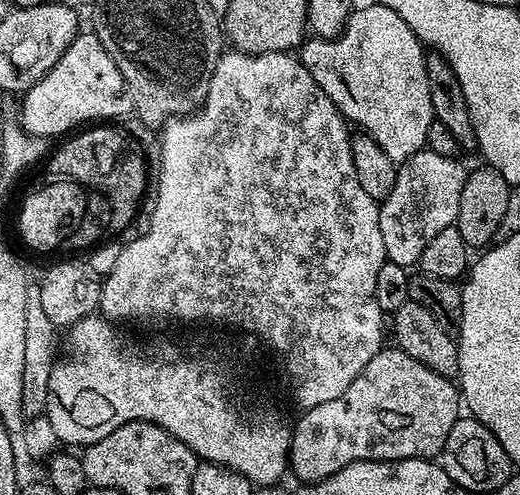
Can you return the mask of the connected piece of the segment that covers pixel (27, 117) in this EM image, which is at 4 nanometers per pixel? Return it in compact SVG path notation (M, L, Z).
M77 34L70 49L62 53L58 65L42 81L23 92L24 104L20 107L18 123L29 135L64 137L93 121L116 121L112 119L129 114L128 86L122 73L118 73L118 65L114 65L114 57L102 49L102 41L98 41L96 34L84 34Z

